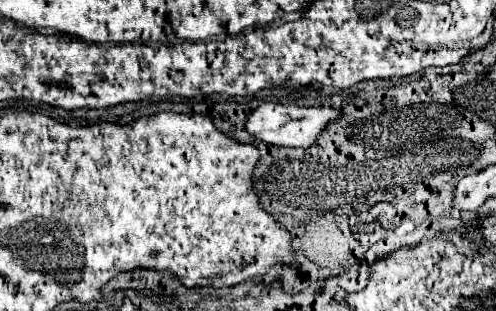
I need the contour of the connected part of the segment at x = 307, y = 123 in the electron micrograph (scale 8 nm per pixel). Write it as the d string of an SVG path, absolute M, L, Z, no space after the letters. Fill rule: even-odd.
M264 103L260 105L246 121L246 129L256 139L268 143L268 145L280 145L280 147L310 147L318 141L320 133L334 121L342 117L342 111L332 107L300 107L300 105L280 105L280 103Z

